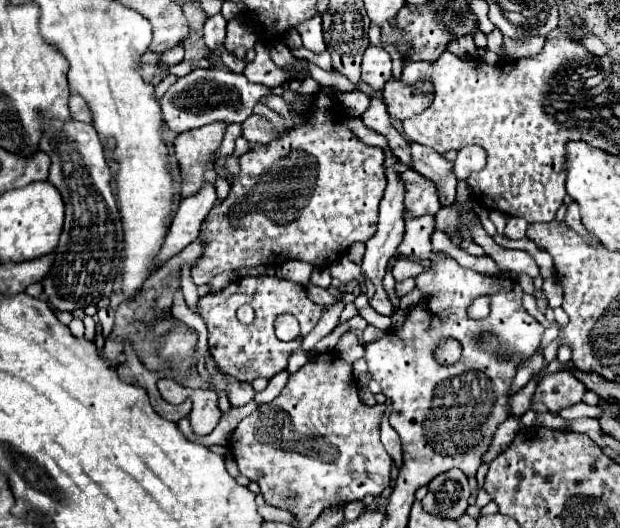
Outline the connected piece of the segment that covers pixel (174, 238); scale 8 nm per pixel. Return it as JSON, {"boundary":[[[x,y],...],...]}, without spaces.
{"boundary":[[[207,182],[199,188],[199,192],[179,202],[175,218],[171,222],[171,230],[165,238],[165,244],[157,260],[163,260],[163,262],[169,260],[171,256],[179,254],[187,244],[191,244],[197,238],[203,224],[203,216],[209,214],[209,210],[215,204],[215,198],[217,198],[215,186]]]}

